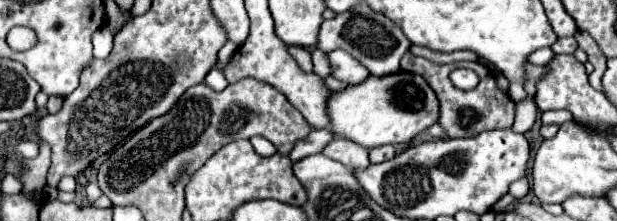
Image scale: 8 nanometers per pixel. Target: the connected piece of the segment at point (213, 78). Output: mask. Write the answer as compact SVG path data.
M212 69L208 75L206 75L206 85L208 87L212 87L212 89L216 89L216 91L222 91L222 89L226 89L228 87L228 81L226 81L226 77L224 77L224 73L220 71L220 69Z

